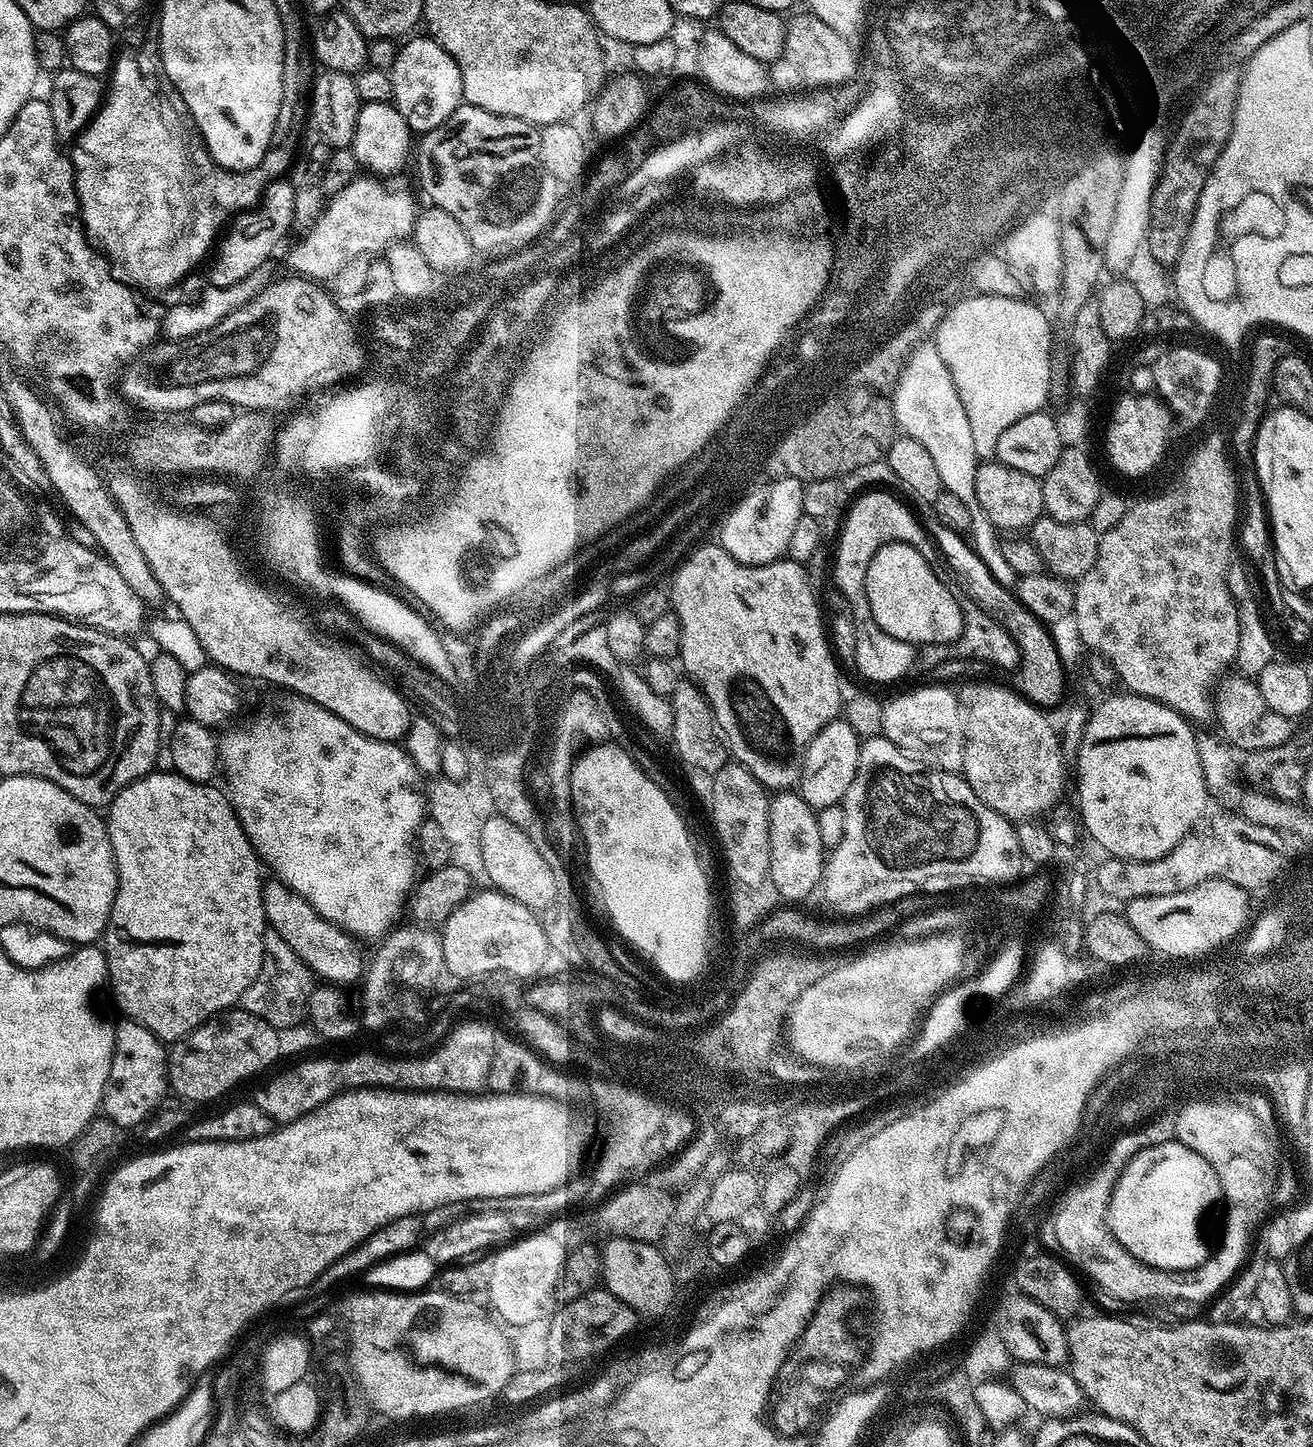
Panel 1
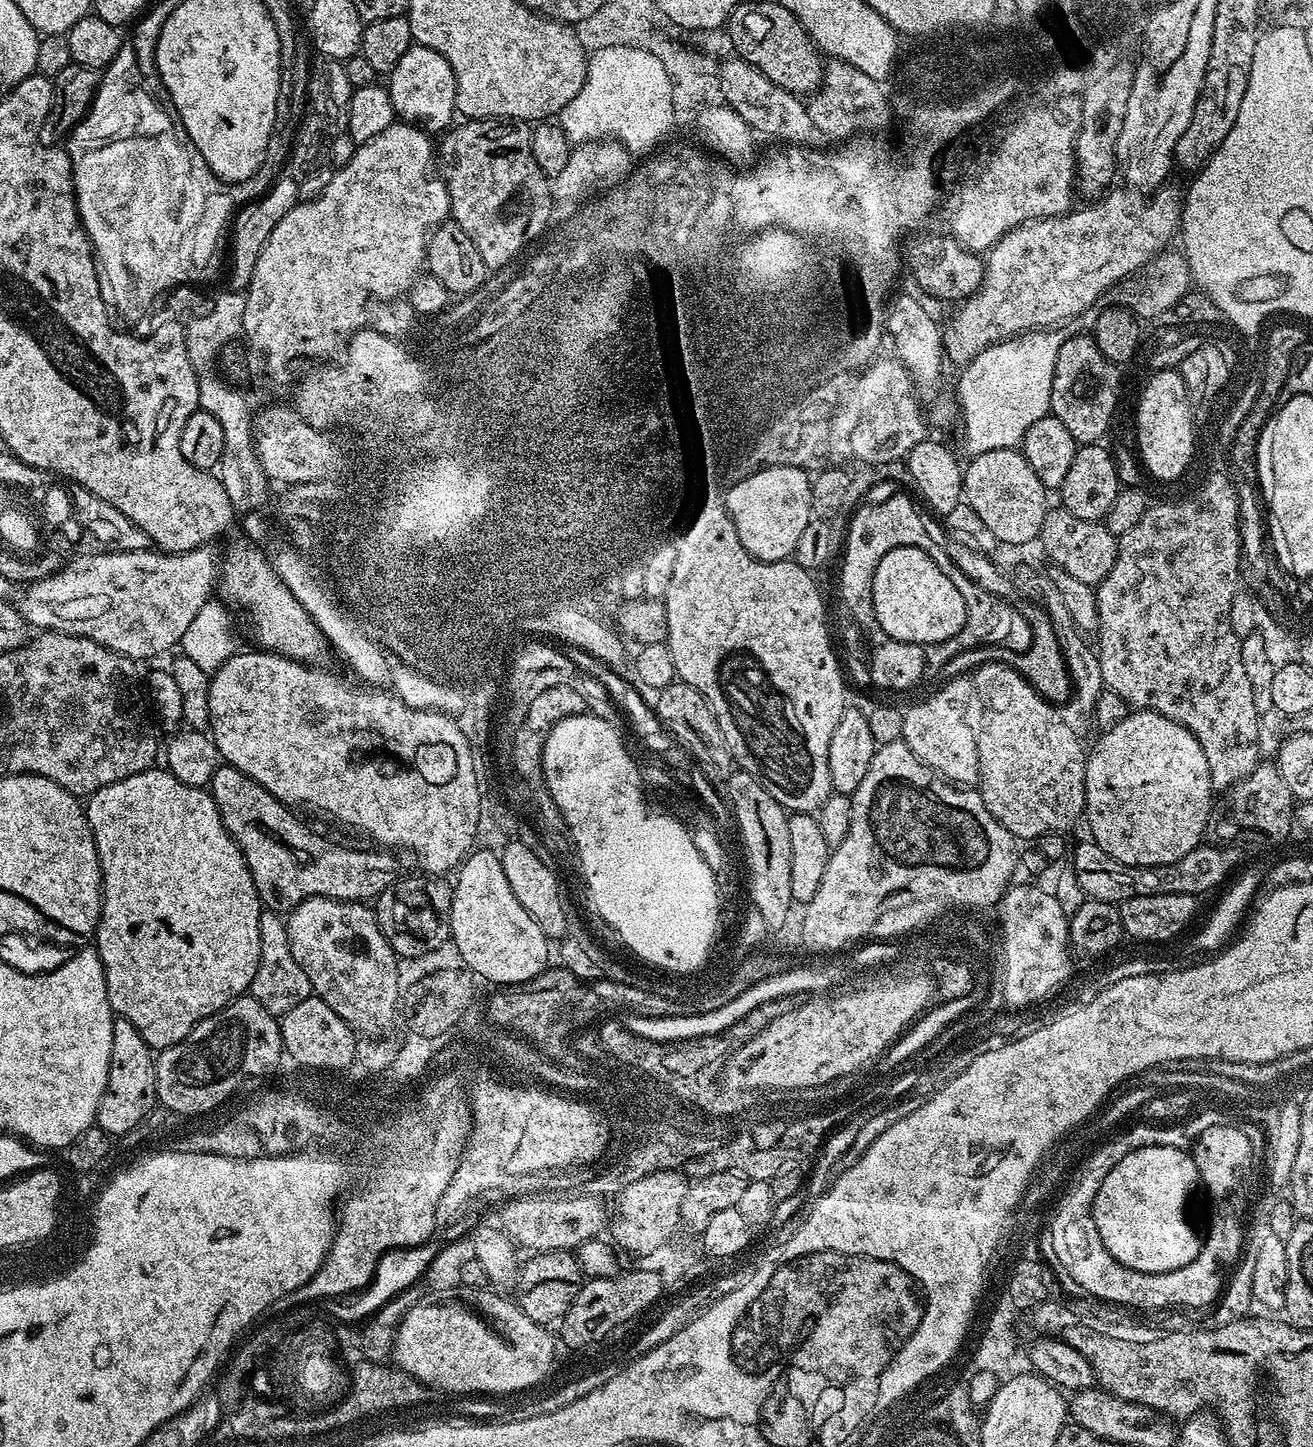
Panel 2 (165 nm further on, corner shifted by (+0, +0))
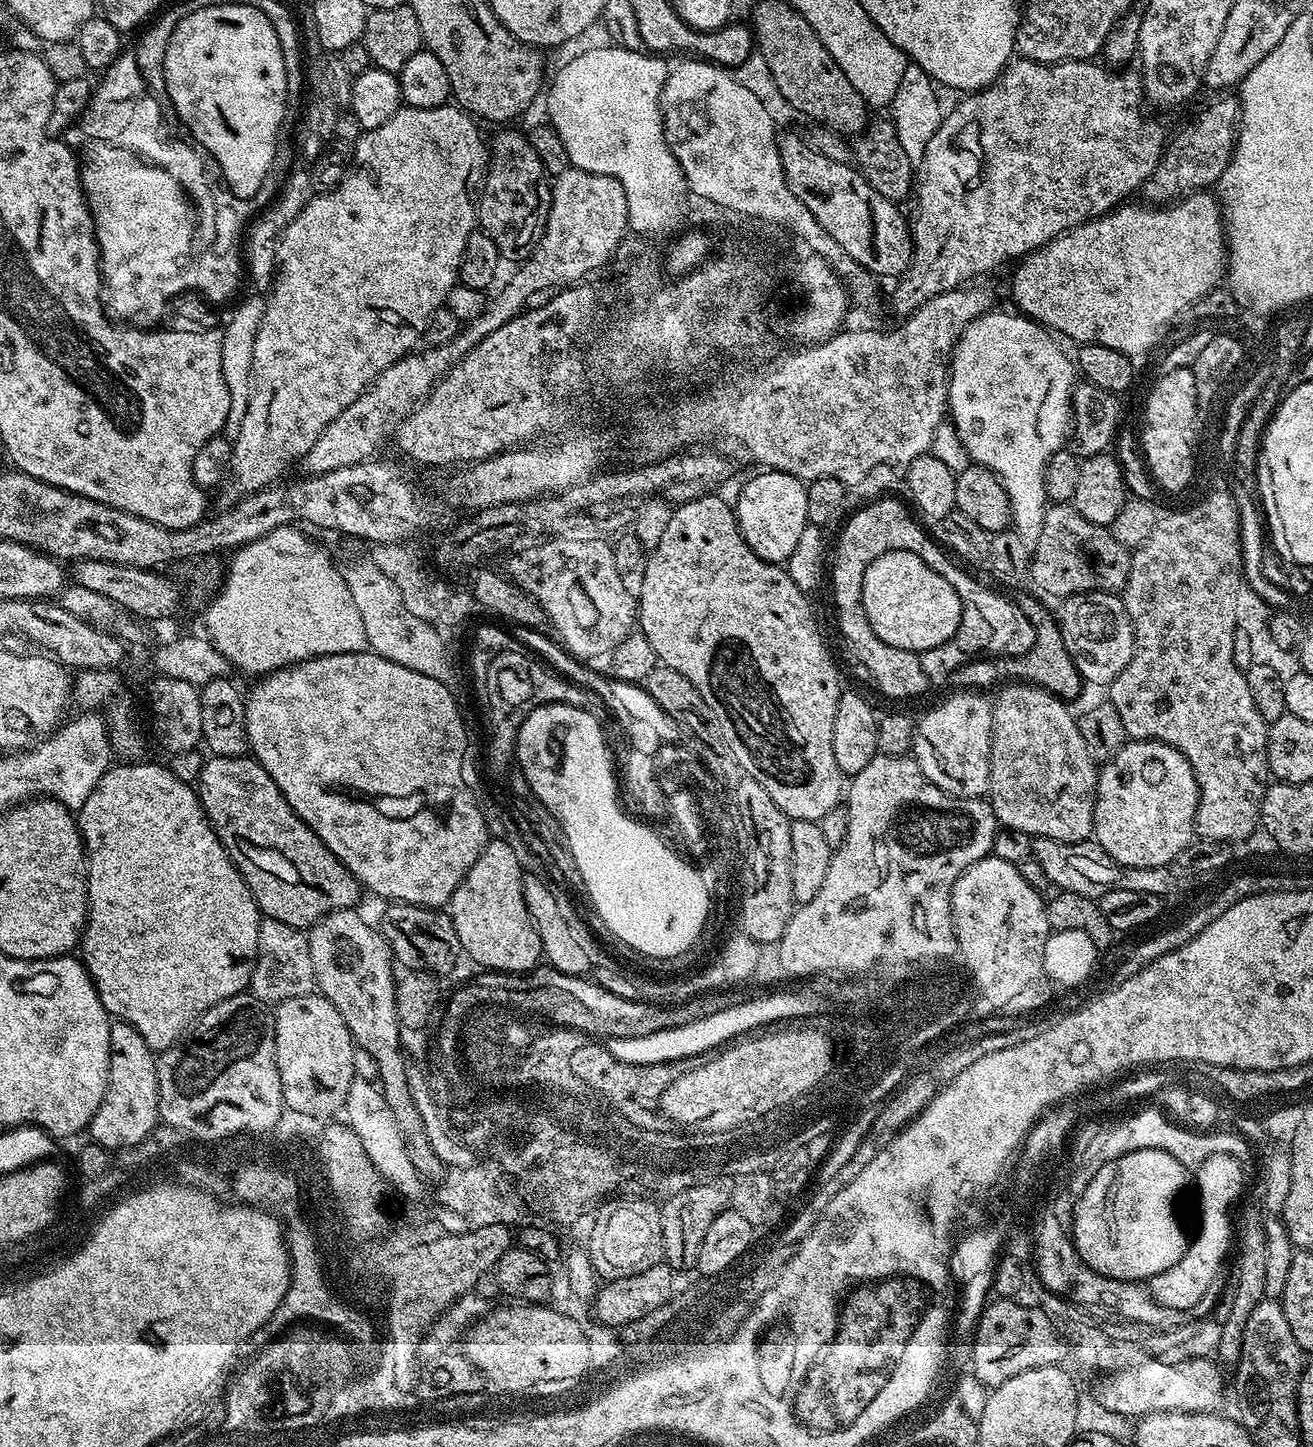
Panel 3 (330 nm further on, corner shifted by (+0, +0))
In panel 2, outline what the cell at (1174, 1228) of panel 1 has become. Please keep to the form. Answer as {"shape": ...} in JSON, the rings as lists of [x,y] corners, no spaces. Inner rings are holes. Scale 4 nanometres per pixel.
{"shape":[[[1146,1146],[1126,1154],[1106,1174],[1092,1207],[1106,1250],[1139,1272],[1169,1272],[1194,1262],[1202,1240],[1184,1221],[1184,1203],[1197,1180],[1196,1161],[1183,1148]]]}

